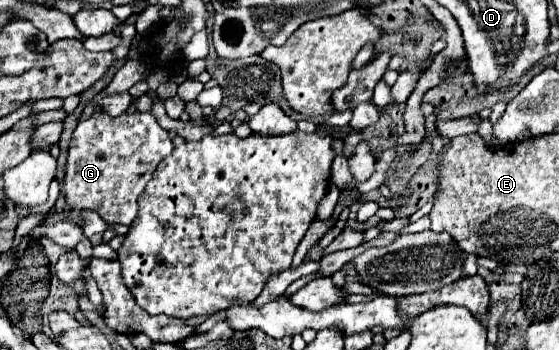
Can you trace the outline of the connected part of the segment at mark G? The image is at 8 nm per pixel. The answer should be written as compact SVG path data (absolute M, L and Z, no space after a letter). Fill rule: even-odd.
M151 112L121 114L111 118L109 114L91 116L79 122L71 144L65 166L63 192L71 208L71 220L79 222L83 208L95 210L109 224L127 224L137 216L137 196L143 192L153 170L165 156L173 152L171 138L163 130Z

